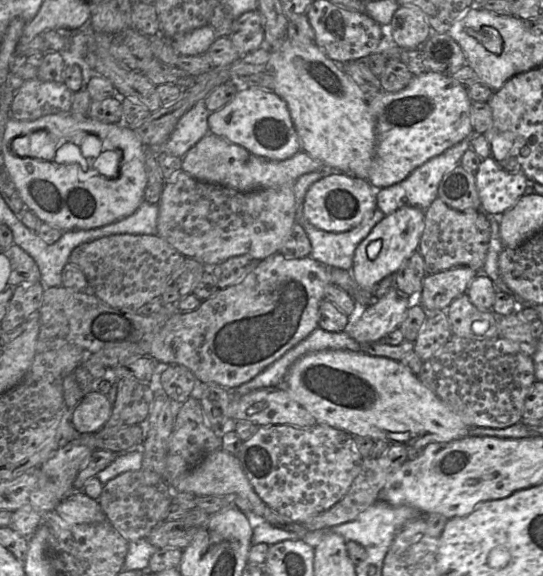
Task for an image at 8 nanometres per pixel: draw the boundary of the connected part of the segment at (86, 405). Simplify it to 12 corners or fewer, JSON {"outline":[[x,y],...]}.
{"outline":[[90,392],[74,408],[71,424],[97,432],[110,418],[106,395]]}

